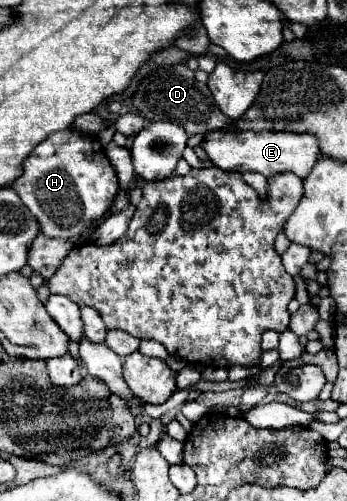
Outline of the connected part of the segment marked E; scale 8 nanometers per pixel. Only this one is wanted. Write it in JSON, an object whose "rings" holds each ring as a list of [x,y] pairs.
{"rings":[[[210,132],[202,144],[212,164],[230,172],[260,172],[266,178],[278,176],[282,172],[292,172],[300,178],[306,178],[320,158],[318,140],[310,134],[294,134],[294,132]]]}

